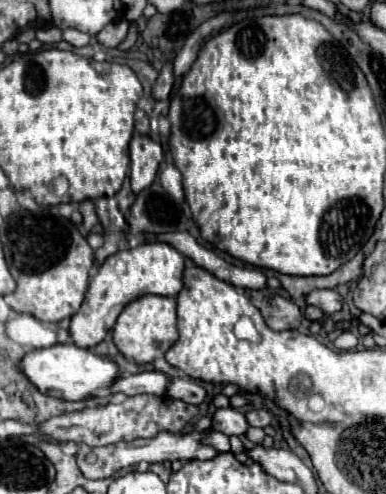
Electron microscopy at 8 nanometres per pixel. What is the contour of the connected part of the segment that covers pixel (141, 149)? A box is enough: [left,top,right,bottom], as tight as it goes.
[129,135,163,195]

